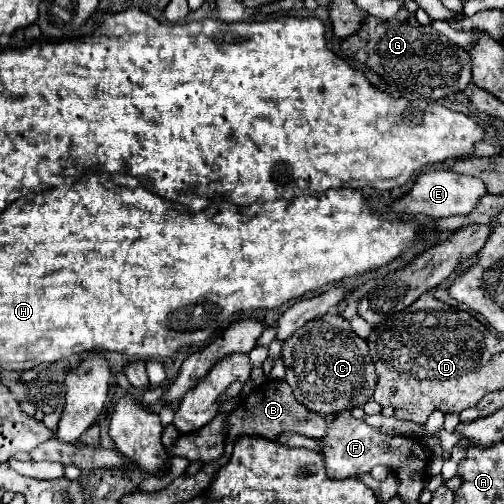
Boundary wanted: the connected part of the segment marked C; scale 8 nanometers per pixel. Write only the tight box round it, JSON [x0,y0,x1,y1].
[283,314,377,416]

